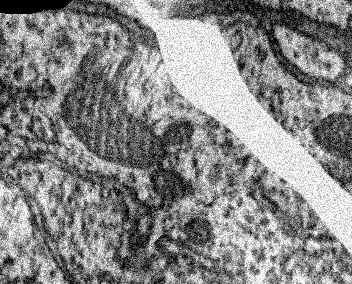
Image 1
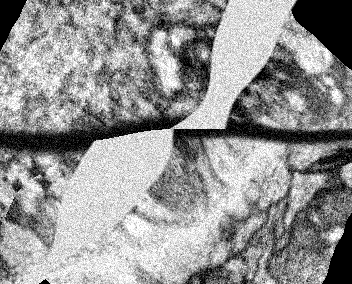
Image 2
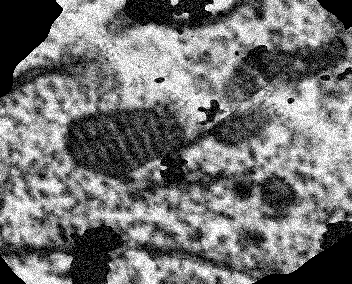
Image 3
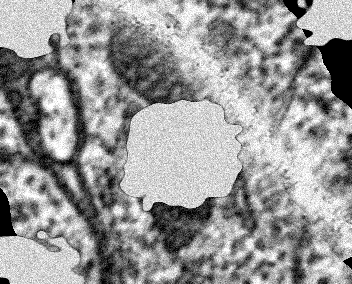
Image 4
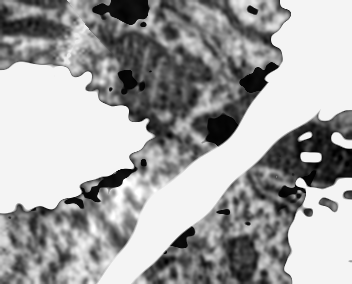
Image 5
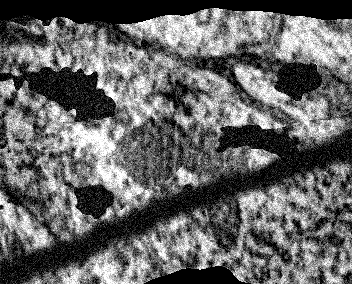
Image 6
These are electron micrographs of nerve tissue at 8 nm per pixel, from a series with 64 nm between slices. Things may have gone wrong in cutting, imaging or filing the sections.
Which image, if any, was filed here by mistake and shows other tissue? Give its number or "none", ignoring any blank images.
2

